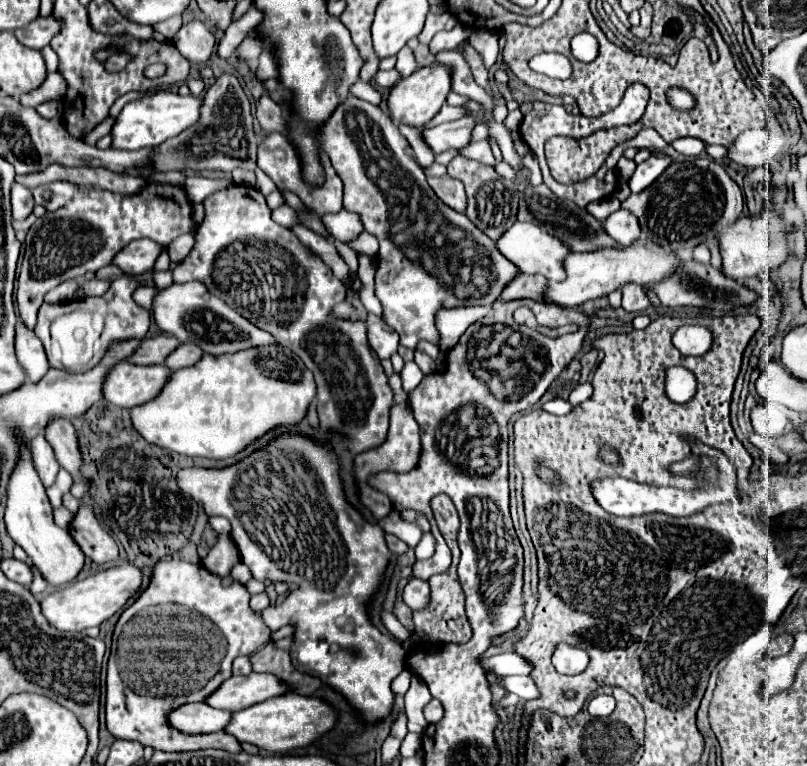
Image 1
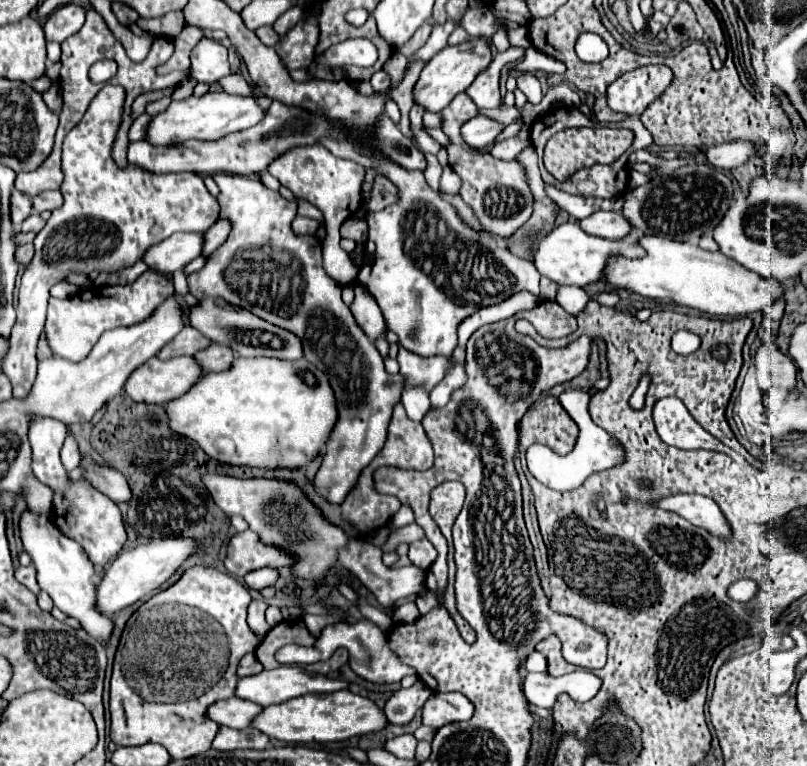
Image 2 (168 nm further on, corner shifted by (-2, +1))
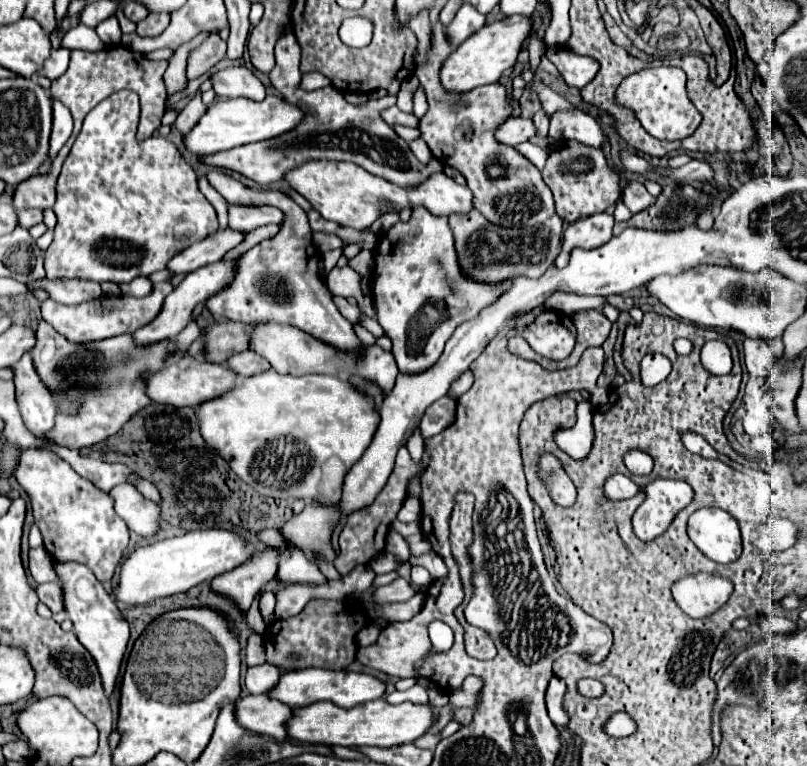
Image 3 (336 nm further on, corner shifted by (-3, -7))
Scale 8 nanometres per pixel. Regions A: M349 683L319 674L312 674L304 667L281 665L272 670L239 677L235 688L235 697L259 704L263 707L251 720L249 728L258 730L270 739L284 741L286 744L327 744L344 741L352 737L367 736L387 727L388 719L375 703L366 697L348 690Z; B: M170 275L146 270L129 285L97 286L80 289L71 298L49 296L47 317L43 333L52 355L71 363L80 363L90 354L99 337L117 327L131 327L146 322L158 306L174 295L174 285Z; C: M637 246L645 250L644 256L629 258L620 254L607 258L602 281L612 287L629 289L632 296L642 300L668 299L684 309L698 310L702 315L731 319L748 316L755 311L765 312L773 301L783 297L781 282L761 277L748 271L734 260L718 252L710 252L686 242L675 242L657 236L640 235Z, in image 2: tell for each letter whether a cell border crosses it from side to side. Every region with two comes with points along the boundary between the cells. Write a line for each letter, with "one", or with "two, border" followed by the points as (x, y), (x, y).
A: two, border (347, 688), (331, 692), (306, 693), (282, 702), (268, 704), (263, 708)
B: one
C: one

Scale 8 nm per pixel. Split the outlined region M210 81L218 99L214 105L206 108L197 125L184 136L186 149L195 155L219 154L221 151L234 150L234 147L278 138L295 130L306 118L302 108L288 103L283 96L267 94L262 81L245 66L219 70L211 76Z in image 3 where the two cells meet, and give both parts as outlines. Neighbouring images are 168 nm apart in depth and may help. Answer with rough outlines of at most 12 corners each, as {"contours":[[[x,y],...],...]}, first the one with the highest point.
{"contours":[[[245,66],[219,70],[218,98],[266,99],[265,85]],[[280,95],[218,98],[185,134],[201,157],[278,138],[306,115]]]}

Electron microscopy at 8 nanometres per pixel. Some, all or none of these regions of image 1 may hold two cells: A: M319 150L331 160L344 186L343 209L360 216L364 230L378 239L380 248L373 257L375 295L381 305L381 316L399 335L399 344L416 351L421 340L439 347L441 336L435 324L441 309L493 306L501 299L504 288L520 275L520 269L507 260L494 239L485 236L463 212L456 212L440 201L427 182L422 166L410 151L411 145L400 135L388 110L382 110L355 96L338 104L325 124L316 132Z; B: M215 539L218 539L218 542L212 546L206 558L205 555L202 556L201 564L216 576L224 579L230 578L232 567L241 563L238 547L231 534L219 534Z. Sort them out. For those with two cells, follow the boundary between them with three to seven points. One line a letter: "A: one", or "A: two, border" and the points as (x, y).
A: one
B: one

